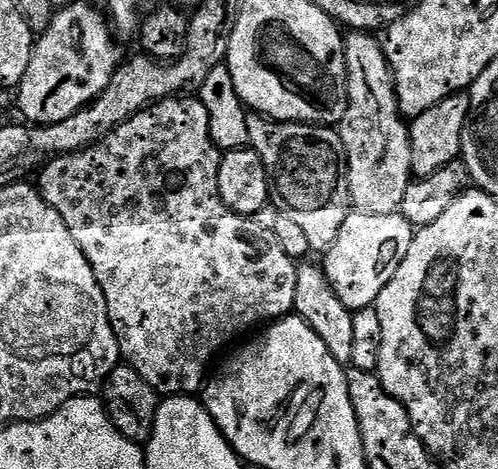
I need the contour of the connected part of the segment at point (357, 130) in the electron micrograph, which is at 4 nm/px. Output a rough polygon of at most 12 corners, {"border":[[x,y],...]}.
{"border":[[350,33],[347,150],[352,205],[399,211],[411,134],[378,39]]}

